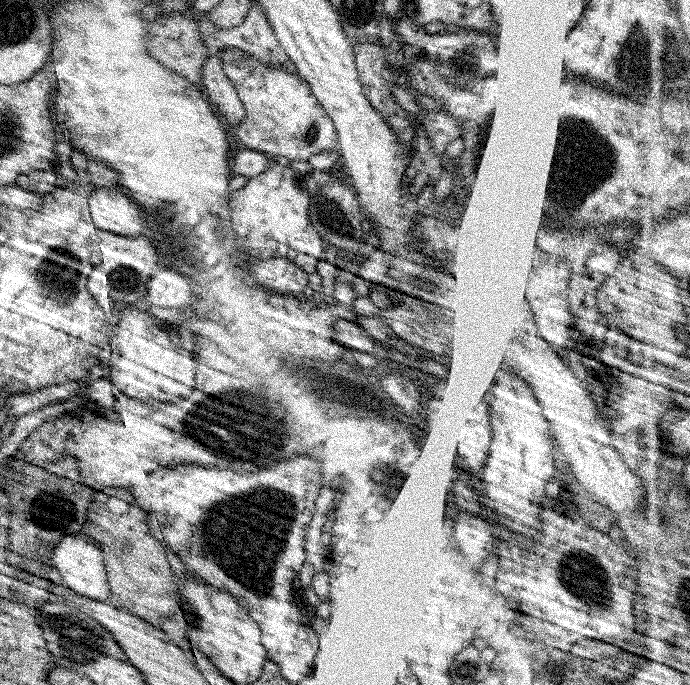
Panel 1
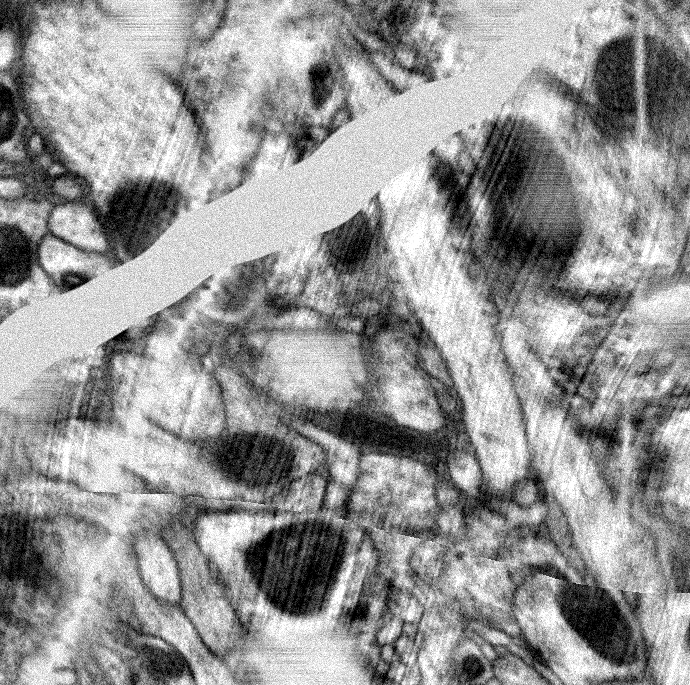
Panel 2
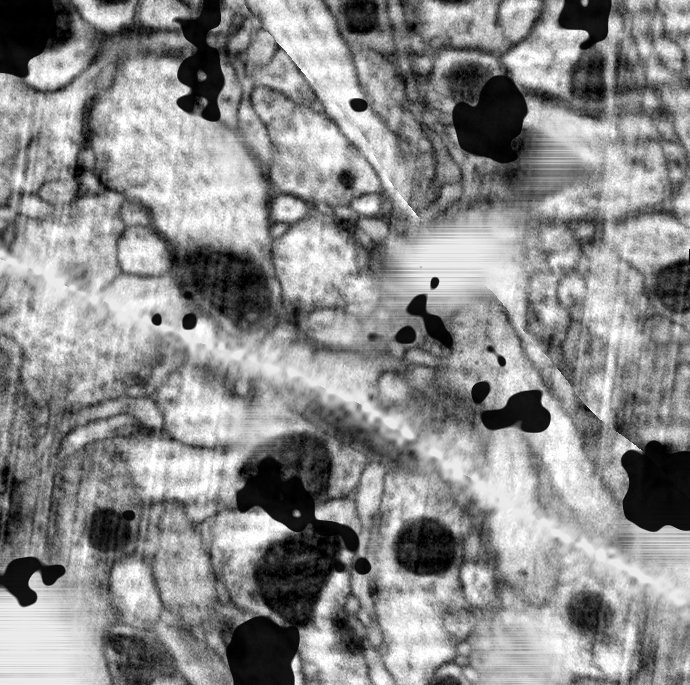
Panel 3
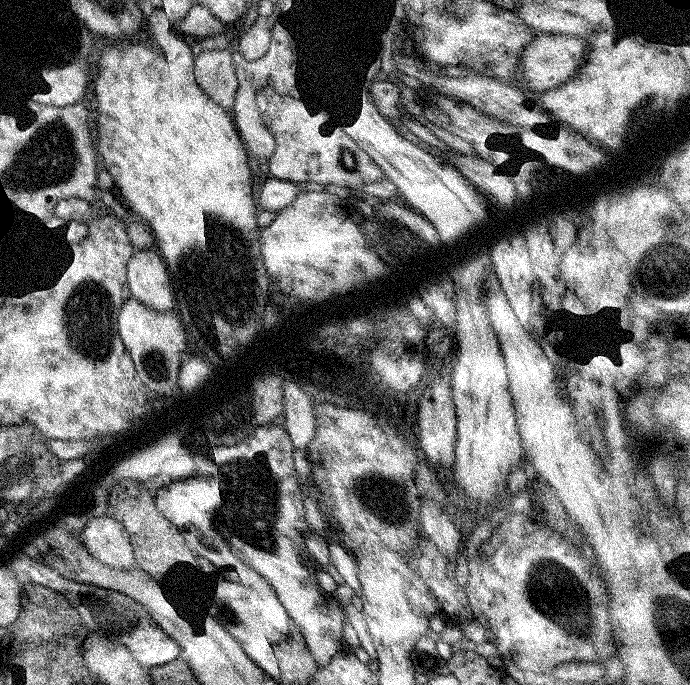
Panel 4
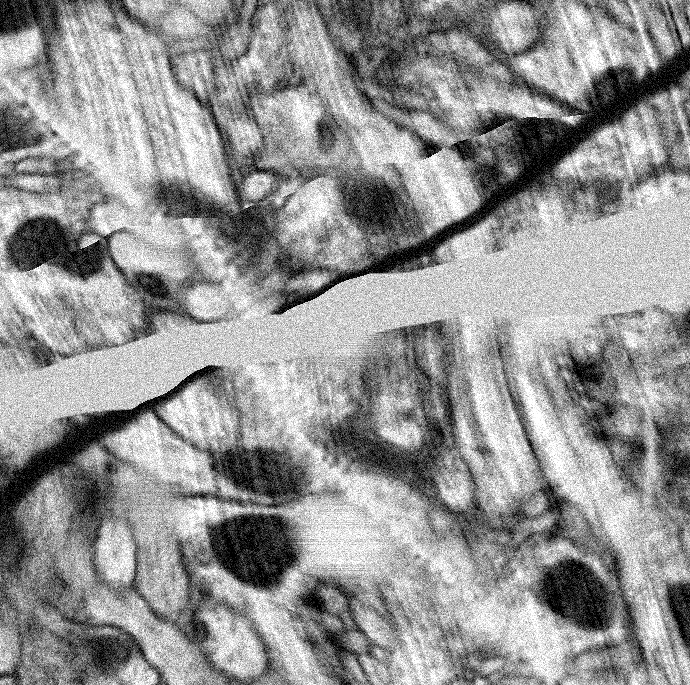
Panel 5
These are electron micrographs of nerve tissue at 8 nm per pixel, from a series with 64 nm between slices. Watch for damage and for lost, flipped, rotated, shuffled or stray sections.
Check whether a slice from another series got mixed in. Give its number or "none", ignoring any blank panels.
none

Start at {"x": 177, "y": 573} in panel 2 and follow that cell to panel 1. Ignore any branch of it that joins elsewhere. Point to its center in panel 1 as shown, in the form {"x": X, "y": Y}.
{"x": 77, "y": 557}

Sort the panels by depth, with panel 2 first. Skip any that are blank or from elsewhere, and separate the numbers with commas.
2, 5, 4, 1, 3

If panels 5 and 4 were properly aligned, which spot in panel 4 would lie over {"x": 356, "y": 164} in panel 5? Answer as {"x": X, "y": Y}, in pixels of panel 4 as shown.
{"x": 393, "y": 190}

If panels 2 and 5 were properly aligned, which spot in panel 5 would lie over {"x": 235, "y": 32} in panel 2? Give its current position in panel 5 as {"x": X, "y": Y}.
{"x": 257, "y": 61}

